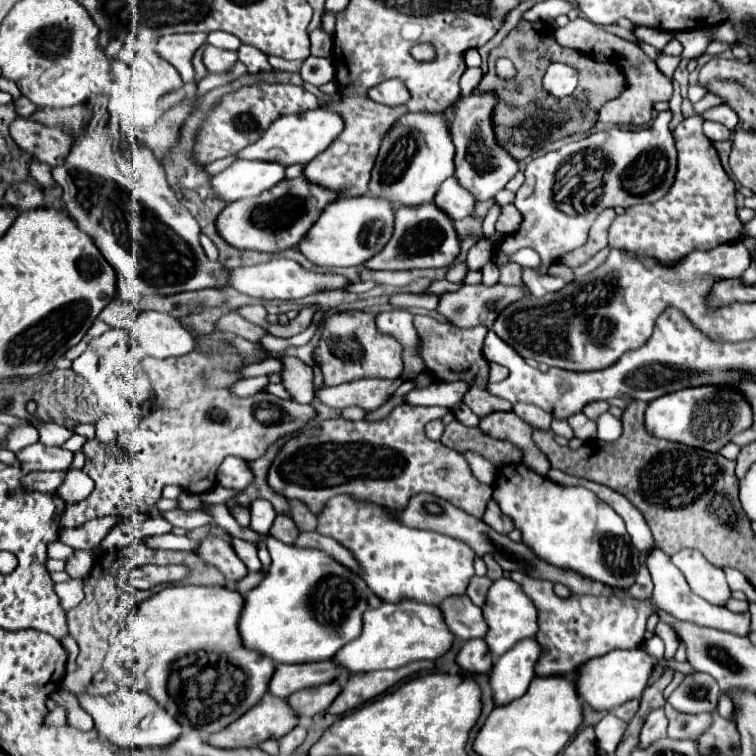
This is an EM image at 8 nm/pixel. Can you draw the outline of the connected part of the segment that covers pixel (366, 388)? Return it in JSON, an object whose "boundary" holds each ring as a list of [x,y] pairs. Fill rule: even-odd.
{"boundary":[[[358,379],[338,387],[322,387],[316,391],[316,397],[338,409],[360,405],[368,411],[374,411],[394,395],[400,383],[402,379]]]}

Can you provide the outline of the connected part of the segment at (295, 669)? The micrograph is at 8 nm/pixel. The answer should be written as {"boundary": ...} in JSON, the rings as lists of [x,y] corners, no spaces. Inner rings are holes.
{"boundary":[[[332,659],[304,665],[278,665],[270,681],[270,693],[286,699],[300,689],[332,683],[334,679],[344,679],[346,675],[348,673],[344,673],[344,669],[336,669],[336,665],[332,665]]]}

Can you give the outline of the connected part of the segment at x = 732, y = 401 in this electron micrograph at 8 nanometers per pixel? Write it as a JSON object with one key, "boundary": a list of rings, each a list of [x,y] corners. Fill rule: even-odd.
{"boundary":[[[714,385],[690,387],[648,403],[646,409],[646,429],[660,439],[678,441],[690,447],[718,451],[724,447],[734,433],[740,433],[752,425],[752,409],[744,397],[730,389],[720,389]]]}

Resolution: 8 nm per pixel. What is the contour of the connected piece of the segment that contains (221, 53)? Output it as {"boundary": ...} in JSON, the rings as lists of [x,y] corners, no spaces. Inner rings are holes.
{"boundary":[[[208,45],[204,49],[202,61],[208,73],[224,73],[224,71],[230,71],[232,65],[236,63],[236,51],[224,51],[224,49]]]}

